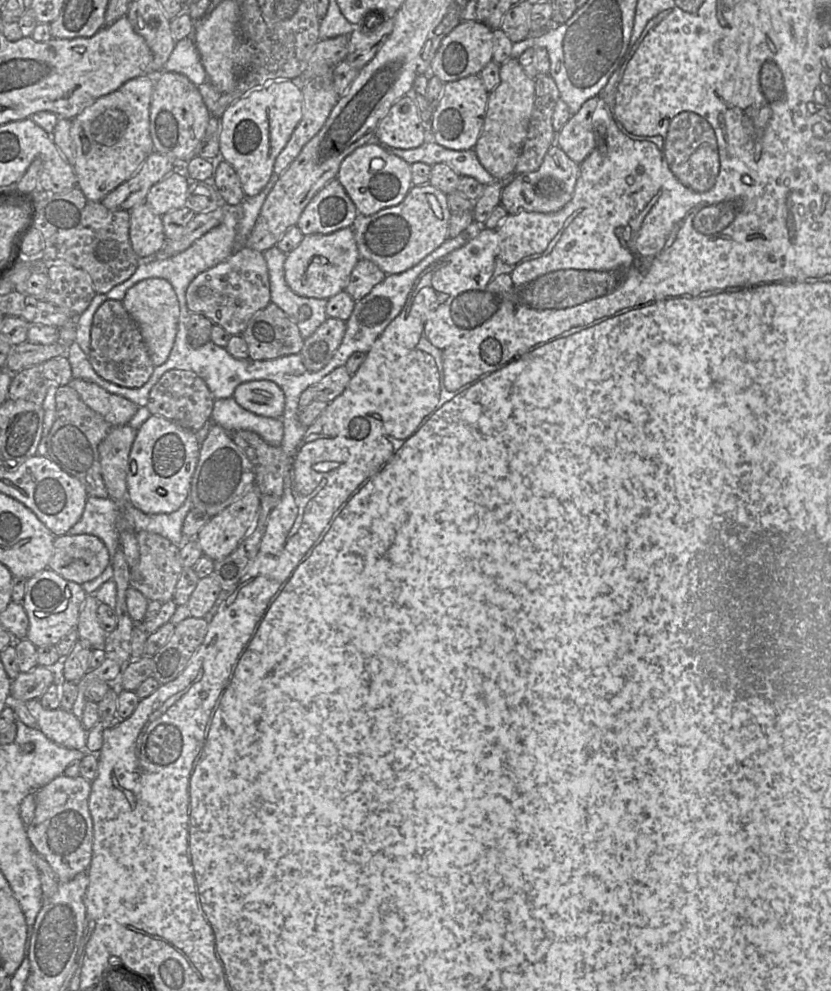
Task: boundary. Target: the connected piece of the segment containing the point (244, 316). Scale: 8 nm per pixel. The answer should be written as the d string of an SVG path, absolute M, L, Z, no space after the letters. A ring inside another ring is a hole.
M244 247L234 252L227 260L198 274L190 283L186 292L186 304L191 313L199 313L225 329L231 336L242 335L251 318L271 303L269 270L263 252ZM201 286L210 289L206 297L199 297L197 290Z

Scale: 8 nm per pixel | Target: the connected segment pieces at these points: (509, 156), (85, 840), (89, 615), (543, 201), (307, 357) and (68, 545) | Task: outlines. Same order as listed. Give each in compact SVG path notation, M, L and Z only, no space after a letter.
M510 58L500 65L500 83L490 92L485 122L473 148L486 170L497 180L514 172L525 139L535 102L535 83L518 60Z
M57 776L36 792L36 808L26 833L35 852L44 857L59 882L88 870L93 853L93 820L89 810L91 782L82 776Z
M87 594L77 624L79 639L91 649L104 649L107 636L99 621L98 605L99 602L94 594Z
M555 143L547 151L540 167L515 176L501 192L501 204L509 214L522 211L554 213L562 209L572 198L580 174L580 164L574 162Z
M338 318L327 319L304 340L299 353L309 372L324 368L340 346L346 332L346 322Z
M65 534L54 540L48 568L82 585L99 577L111 561L106 545L94 535Z

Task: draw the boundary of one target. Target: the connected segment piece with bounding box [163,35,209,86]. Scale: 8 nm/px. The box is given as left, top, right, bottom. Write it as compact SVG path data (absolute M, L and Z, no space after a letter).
M192 35L176 42L163 70L182 74L196 86L209 81Z

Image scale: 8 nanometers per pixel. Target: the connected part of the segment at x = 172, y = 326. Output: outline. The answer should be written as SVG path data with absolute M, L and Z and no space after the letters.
M163 278L143 279L127 290L122 304L137 323L153 365L163 365L173 348L180 315L179 302L172 285Z

